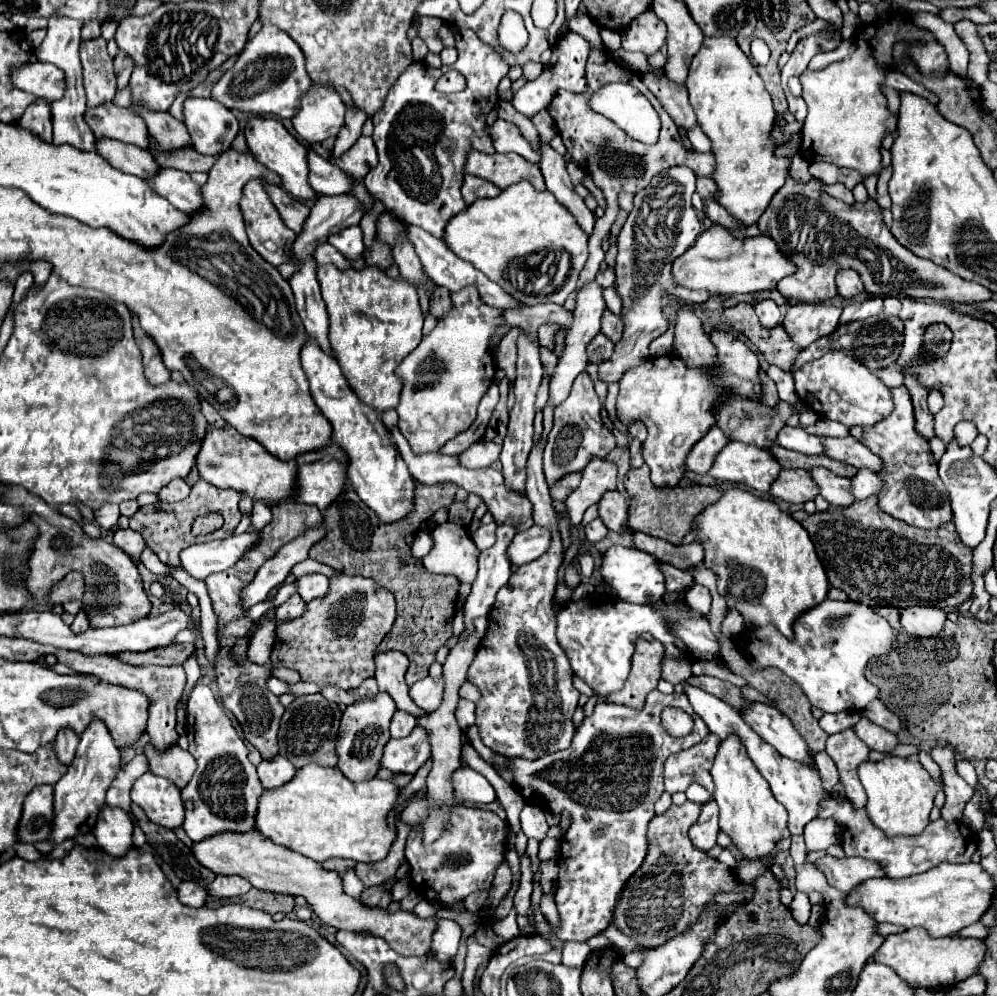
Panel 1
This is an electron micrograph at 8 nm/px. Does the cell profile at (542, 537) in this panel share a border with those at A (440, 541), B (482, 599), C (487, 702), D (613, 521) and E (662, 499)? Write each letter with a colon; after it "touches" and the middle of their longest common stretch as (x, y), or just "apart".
A: apart
B: touches (506, 550)
C: touches (546, 550)
D: apart
E: apart

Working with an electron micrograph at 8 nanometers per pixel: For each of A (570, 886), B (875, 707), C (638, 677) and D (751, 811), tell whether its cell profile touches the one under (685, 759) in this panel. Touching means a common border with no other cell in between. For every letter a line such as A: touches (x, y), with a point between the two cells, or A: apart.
A: touches (678, 752)
B: apart
C: apart
D: touches (711, 767)

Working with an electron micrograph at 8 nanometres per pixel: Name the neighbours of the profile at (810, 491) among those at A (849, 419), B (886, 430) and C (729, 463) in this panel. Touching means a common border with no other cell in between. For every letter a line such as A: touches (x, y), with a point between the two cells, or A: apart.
A: apart
B: apart
C: touches (774, 480)

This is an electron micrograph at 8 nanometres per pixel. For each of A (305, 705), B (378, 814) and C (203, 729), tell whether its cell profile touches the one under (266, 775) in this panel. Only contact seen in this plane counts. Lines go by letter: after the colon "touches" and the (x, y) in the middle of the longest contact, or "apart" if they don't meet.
A: touches (288, 759)
B: touches (283, 783)
C: touches (258, 778)

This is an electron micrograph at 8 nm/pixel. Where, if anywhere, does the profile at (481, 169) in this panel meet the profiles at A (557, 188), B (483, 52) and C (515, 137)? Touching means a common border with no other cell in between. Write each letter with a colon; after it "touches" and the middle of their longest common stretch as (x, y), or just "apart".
A: touches (542, 175)
B: touches (475, 150)
C: touches (518, 155)

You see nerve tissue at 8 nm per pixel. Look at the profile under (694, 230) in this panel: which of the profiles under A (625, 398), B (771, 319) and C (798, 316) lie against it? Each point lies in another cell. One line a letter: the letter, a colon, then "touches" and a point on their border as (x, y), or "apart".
A: touches (632, 367)
B: apart
C: apart

